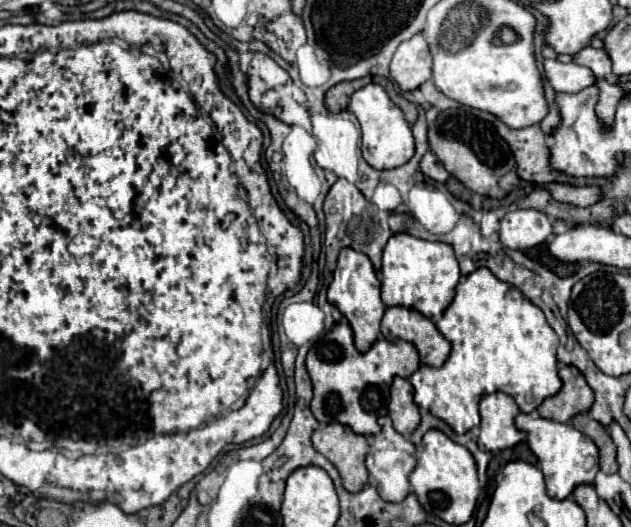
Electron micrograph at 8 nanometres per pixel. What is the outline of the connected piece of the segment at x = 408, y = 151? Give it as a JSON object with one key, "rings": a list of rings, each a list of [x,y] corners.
{"rings":[[[367,84],[353,92],[349,100],[349,110],[357,116],[363,130],[363,158],[375,170],[389,170],[403,166],[411,160],[415,152],[411,126],[403,118],[403,112],[389,100],[387,92],[379,84]]]}

